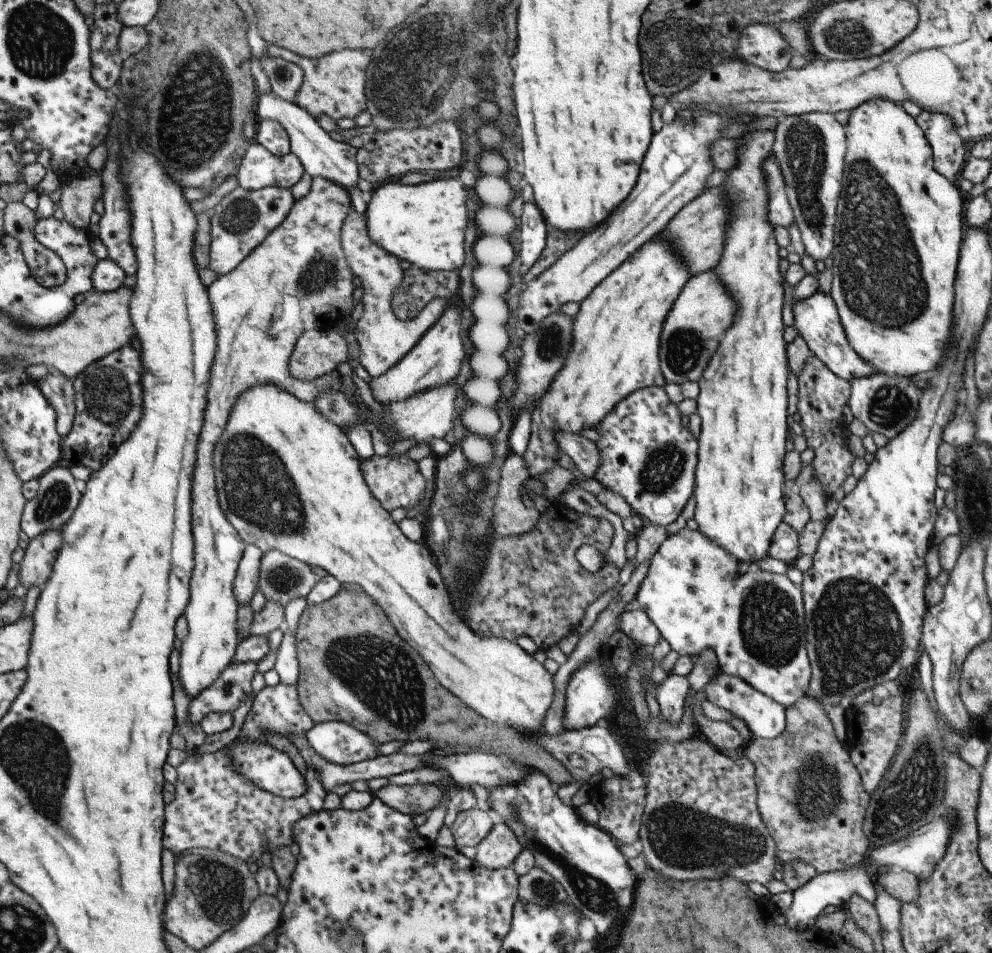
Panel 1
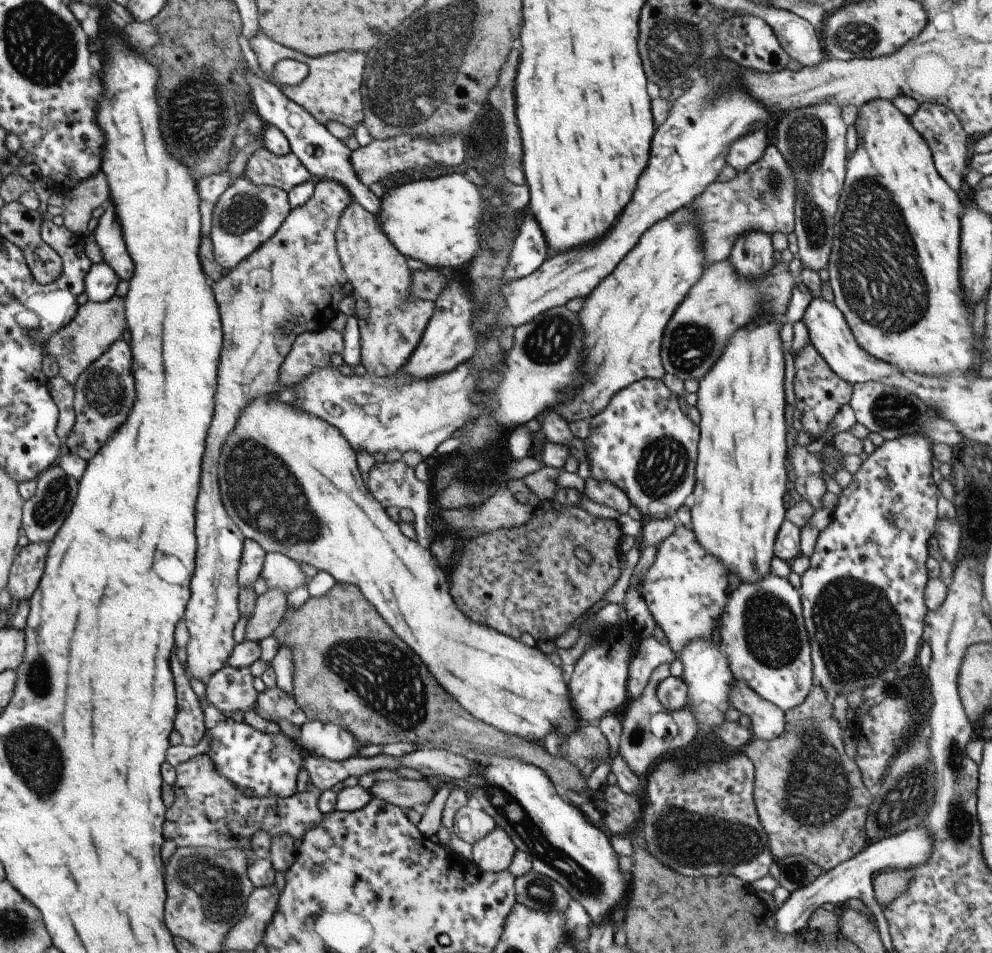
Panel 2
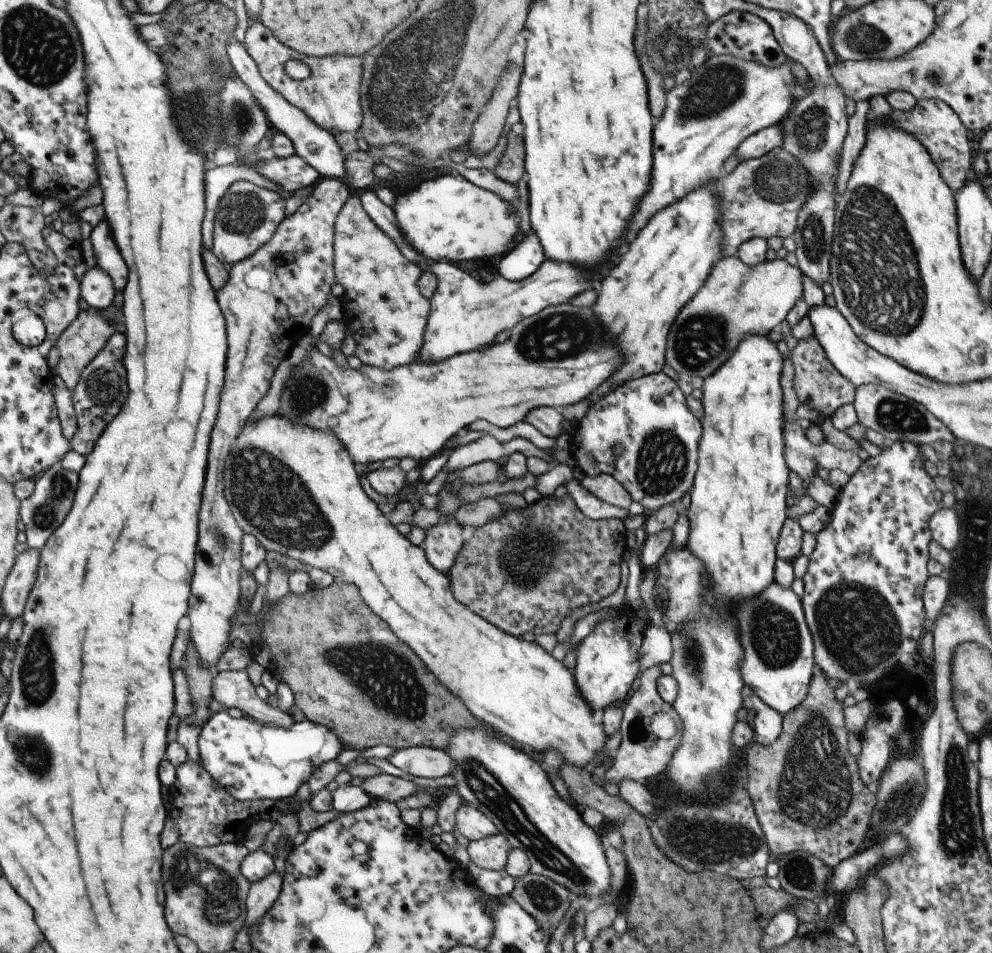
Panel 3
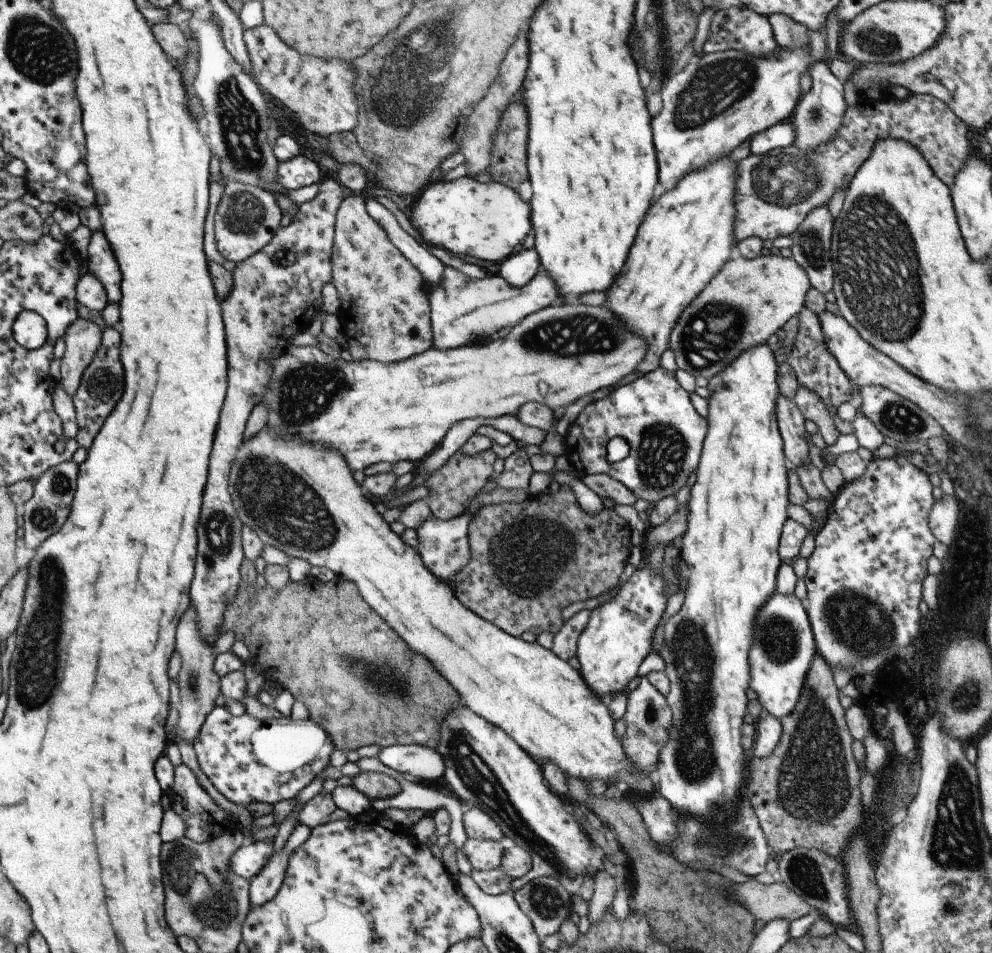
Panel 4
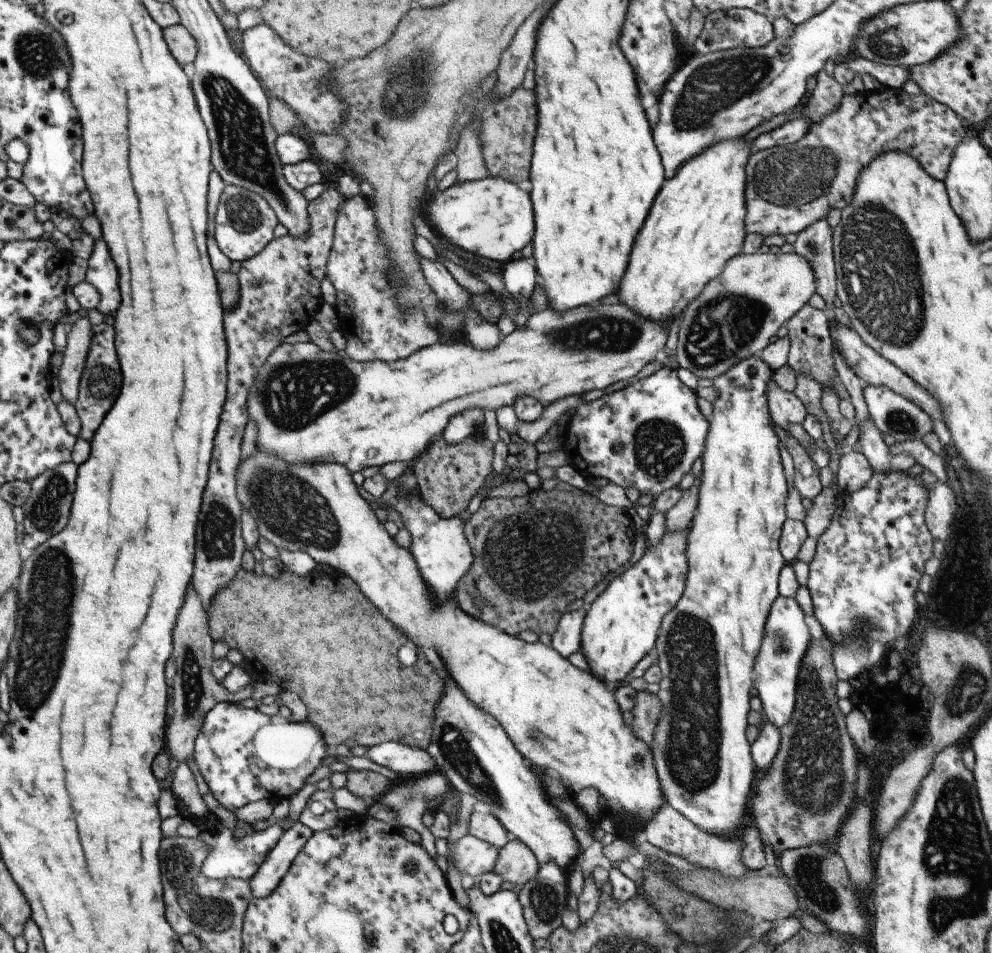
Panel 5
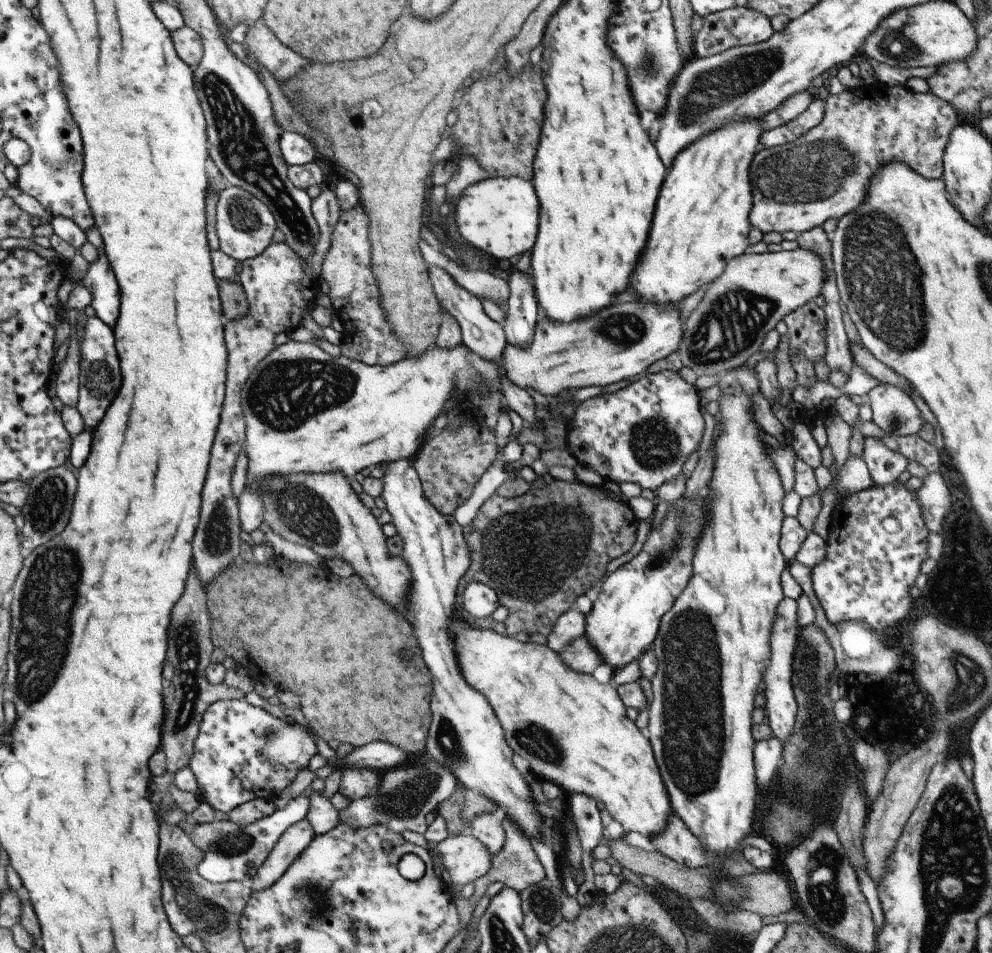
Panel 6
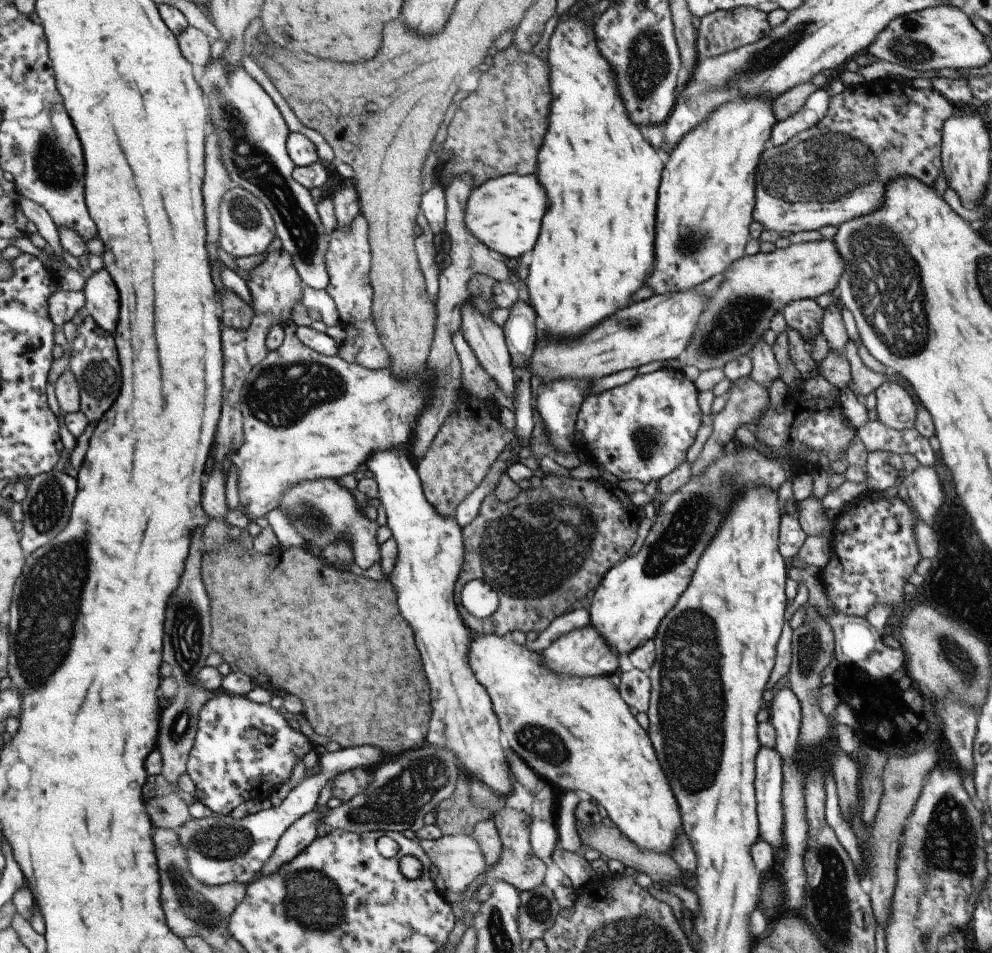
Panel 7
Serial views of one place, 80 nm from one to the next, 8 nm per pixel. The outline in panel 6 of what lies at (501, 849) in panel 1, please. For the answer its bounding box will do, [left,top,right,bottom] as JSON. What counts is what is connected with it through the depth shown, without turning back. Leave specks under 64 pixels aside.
[433,834,492,890]

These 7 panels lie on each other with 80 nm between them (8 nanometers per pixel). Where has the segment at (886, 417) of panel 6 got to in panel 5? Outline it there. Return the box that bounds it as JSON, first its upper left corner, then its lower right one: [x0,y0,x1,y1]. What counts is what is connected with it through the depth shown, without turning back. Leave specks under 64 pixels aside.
[862,386,932,442]

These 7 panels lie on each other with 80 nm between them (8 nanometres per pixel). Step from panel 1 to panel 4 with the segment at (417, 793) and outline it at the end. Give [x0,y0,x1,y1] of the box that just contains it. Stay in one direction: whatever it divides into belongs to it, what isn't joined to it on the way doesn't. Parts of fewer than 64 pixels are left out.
[351,772,399,801]

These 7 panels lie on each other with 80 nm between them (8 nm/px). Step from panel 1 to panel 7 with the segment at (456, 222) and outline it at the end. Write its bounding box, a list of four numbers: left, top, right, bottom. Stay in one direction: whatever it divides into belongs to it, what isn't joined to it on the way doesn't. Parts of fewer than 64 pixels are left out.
[463,173,547,259]

